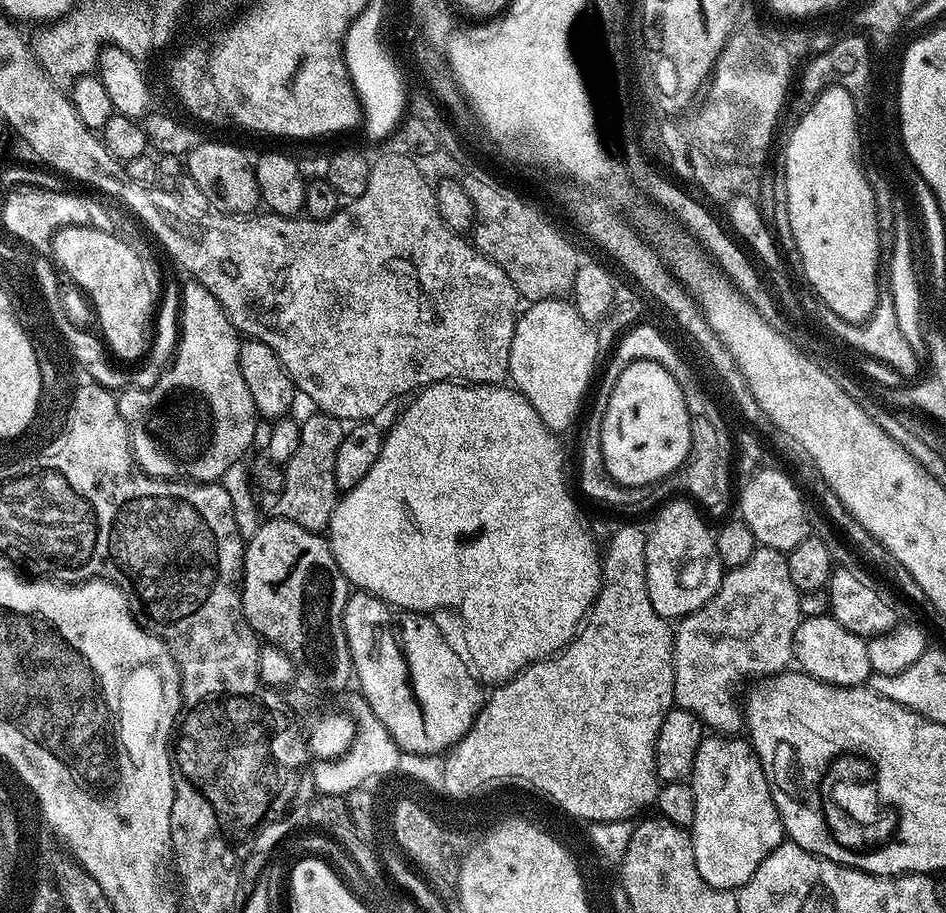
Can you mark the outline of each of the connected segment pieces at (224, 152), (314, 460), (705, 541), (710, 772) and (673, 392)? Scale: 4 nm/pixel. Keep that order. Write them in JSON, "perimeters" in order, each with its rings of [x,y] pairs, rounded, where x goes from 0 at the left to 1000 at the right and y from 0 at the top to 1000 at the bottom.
{"perimeters":[[[[217,152],[214,158],[201,163],[197,170],[199,185],[197,192],[209,199],[218,217],[222,217],[229,233],[240,234],[245,239],[258,239],[272,227],[276,227],[271,181],[267,172],[261,171],[249,158],[232,158],[228,153]]],[[[337,449],[331,456],[317,460],[317,483],[311,502],[299,509],[300,536],[296,542],[294,561],[299,568],[311,572],[335,585],[347,577],[355,558],[357,536],[353,528],[353,502],[357,502],[357,488],[362,488],[366,469],[355,457]]],[[[716,545],[707,547],[705,551],[698,556],[700,558],[703,555],[695,563],[693,571],[689,574],[689,579],[686,577],[683,583],[683,642],[685,643],[687,659],[691,664],[691,668],[697,675],[703,677],[711,677],[710,675],[715,675],[714,677],[722,677],[730,673],[734,668],[738,668],[757,650],[767,625],[765,617],[762,616],[761,608],[759,607],[759,598],[757,597],[757,588],[754,579],[748,579],[747,572],[740,566],[740,564],[742,564],[741,558],[737,555],[735,551],[728,550],[726,547],[723,547],[724,549],[715,547]]],[[[778,804],[745,805],[744,812],[738,817],[738,826],[734,830],[734,839],[732,840],[732,849],[729,851],[729,858],[734,865],[734,900],[729,908],[732,930],[734,931],[734,944],[738,949],[738,957],[742,957],[742,962],[747,968],[766,975],[781,975],[789,966],[793,966],[797,953],[801,953],[801,949],[805,949],[805,944],[810,939],[822,926],[830,923],[831,920],[829,903],[825,899],[825,893],[818,883],[818,874],[814,870],[814,861],[810,857],[810,848],[805,843],[803,831],[799,829],[799,824],[795,820],[794,814],[790,809],[781,811],[782,808]]],[[[670,395],[658,405],[645,436],[634,468],[636,497],[640,499],[641,515],[652,530],[661,535],[674,533],[681,530],[692,531],[714,519],[721,510],[729,493],[730,464],[729,439],[722,435],[722,429],[707,405],[689,395]]]]}

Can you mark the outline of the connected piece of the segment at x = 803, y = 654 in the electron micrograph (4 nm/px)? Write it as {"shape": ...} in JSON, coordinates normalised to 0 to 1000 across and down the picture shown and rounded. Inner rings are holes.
{"shape":[[[877,673],[847,678],[839,694],[837,717],[845,735],[854,737],[871,749],[889,749],[892,754],[909,751],[923,737],[920,716],[915,716],[914,698],[895,692]]]}

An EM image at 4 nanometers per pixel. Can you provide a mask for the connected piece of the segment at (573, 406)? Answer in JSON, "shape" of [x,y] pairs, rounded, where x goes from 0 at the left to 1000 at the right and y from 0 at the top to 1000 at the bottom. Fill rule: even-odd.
{"shape":[[[596,326],[569,329],[557,336],[545,352],[537,412],[545,428],[555,434],[564,449],[569,449],[575,465],[584,473],[596,475],[608,462],[617,433],[618,438],[623,433],[622,419],[625,416],[627,419],[631,406],[630,384],[634,381],[630,373],[631,360],[619,354],[609,336]]]}

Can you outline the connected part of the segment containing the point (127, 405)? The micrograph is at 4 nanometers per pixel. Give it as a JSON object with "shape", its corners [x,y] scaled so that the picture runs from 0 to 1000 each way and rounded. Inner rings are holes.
{"shape":[[[206,309],[193,312],[188,378],[180,399],[182,405],[174,406],[161,426],[145,428],[140,435],[126,435],[127,452],[140,476],[140,496],[154,519],[170,524],[198,524],[203,528],[228,528],[261,497],[262,490],[271,482],[273,452],[252,396],[255,371],[255,365],[242,353],[241,345],[218,313]]]}

